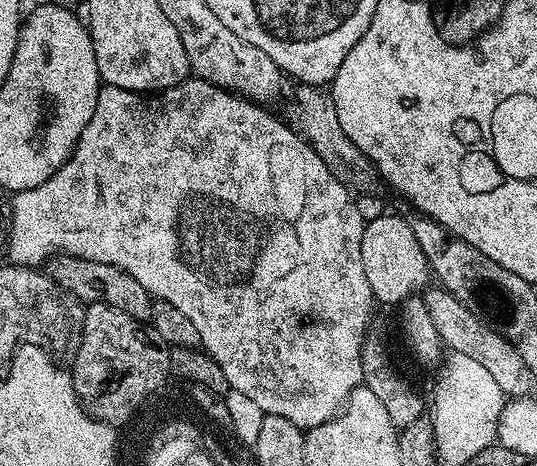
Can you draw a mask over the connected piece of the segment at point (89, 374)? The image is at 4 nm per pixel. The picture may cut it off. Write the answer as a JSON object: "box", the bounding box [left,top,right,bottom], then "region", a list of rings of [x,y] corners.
{"box":[72,301,171,426],"region":[[[103,301],[91,303],[87,307],[78,350],[72,358],[74,390],[83,409],[97,421],[118,426],[146,393],[162,382],[163,374],[170,369],[170,351],[171,346],[160,339],[153,327],[147,327]]]}

